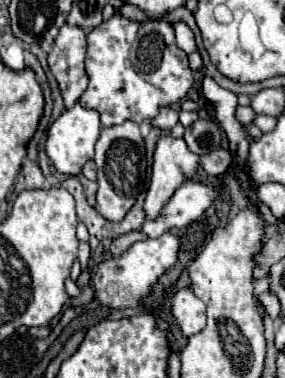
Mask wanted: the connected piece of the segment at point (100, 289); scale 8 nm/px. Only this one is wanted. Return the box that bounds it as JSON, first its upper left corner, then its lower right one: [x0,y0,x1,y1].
[92,231,180,319]

